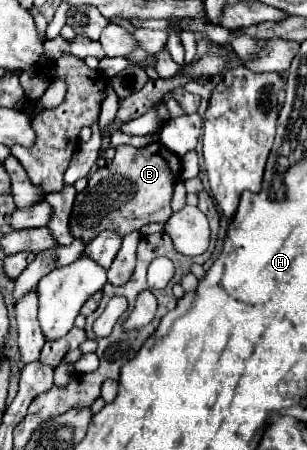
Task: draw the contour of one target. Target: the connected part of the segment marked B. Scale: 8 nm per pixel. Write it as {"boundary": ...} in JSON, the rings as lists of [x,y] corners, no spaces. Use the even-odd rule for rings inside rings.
{"boundary":[[[150,142],[144,148],[118,146],[116,156],[110,164],[98,168],[90,178],[88,186],[76,194],[70,228],[74,238],[90,242],[104,230],[116,230],[126,236],[150,222],[164,224],[170,214],[170,200],[176,180],[180,180],[182,162],[162,142]]]}

